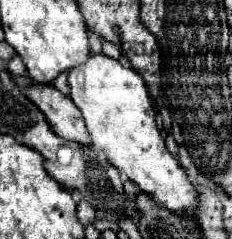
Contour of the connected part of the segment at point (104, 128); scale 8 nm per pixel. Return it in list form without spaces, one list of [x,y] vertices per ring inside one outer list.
[[[99,52],[91,54],[81,68],[67,72],[69,92],[75,106],[85,118],[91,144],[101,150],[115,168],[133,180],[143,192],[151,194],[161,206],[173,212],[187,212],[195,218],[197,192],[175,156],[169,154],[165,140],[159,136],[155,112],[145,88],[143,76],[131,68],[123,68],[119,60]]]

